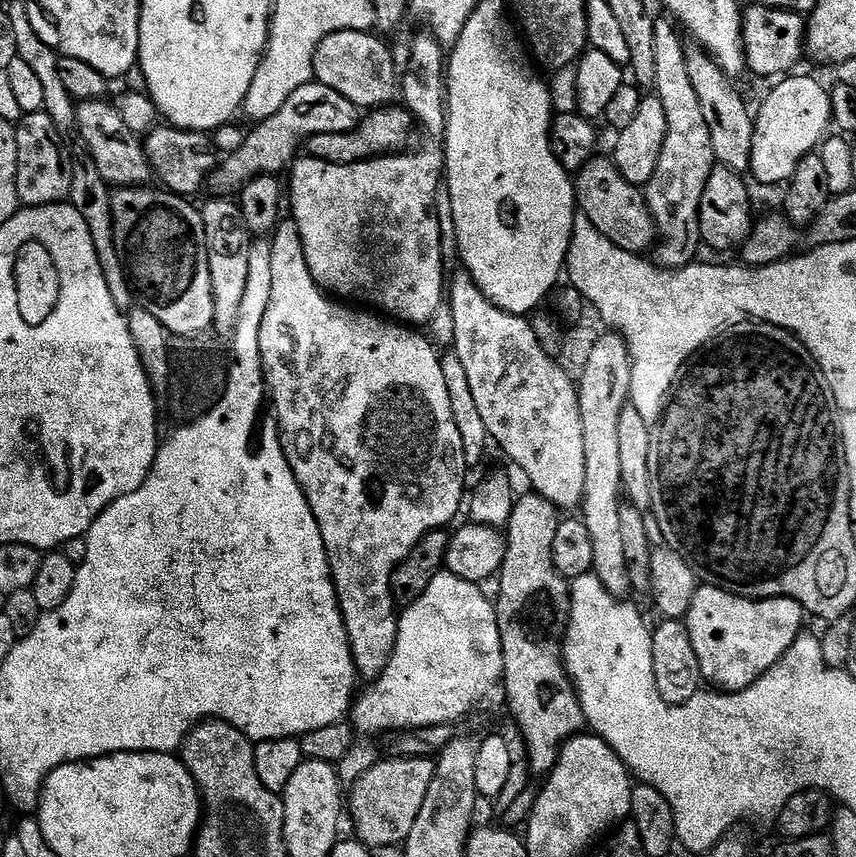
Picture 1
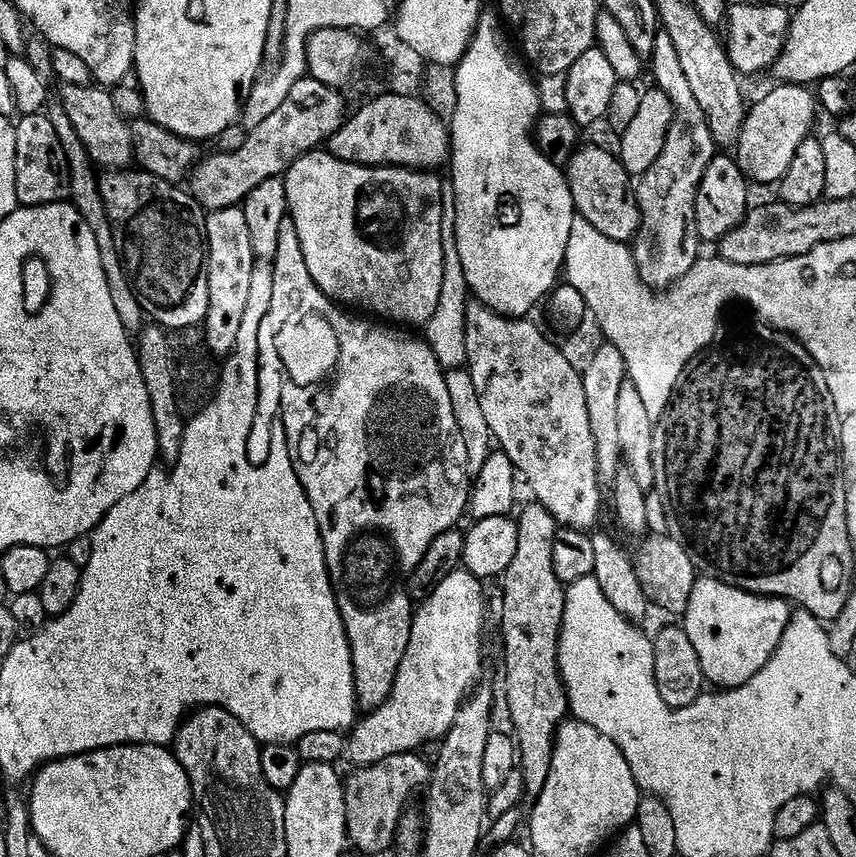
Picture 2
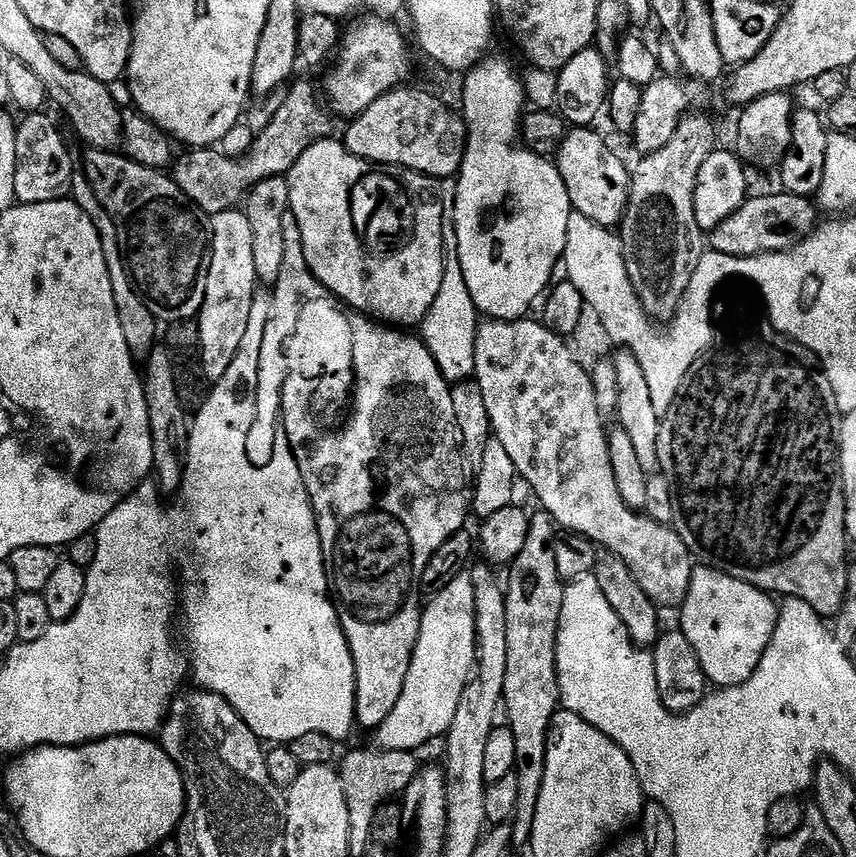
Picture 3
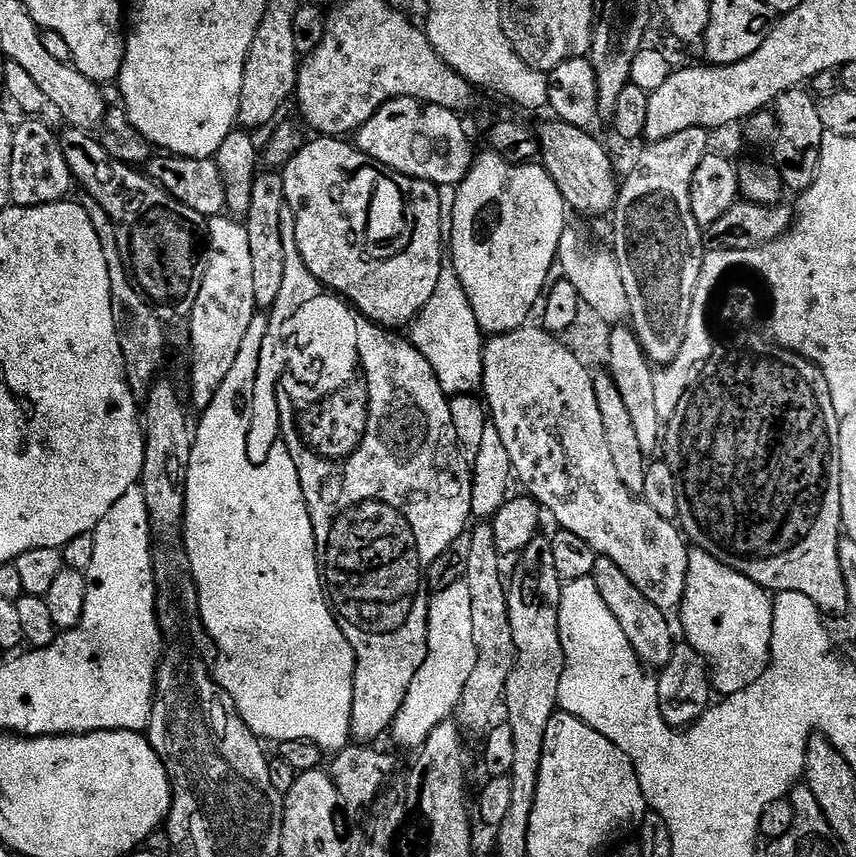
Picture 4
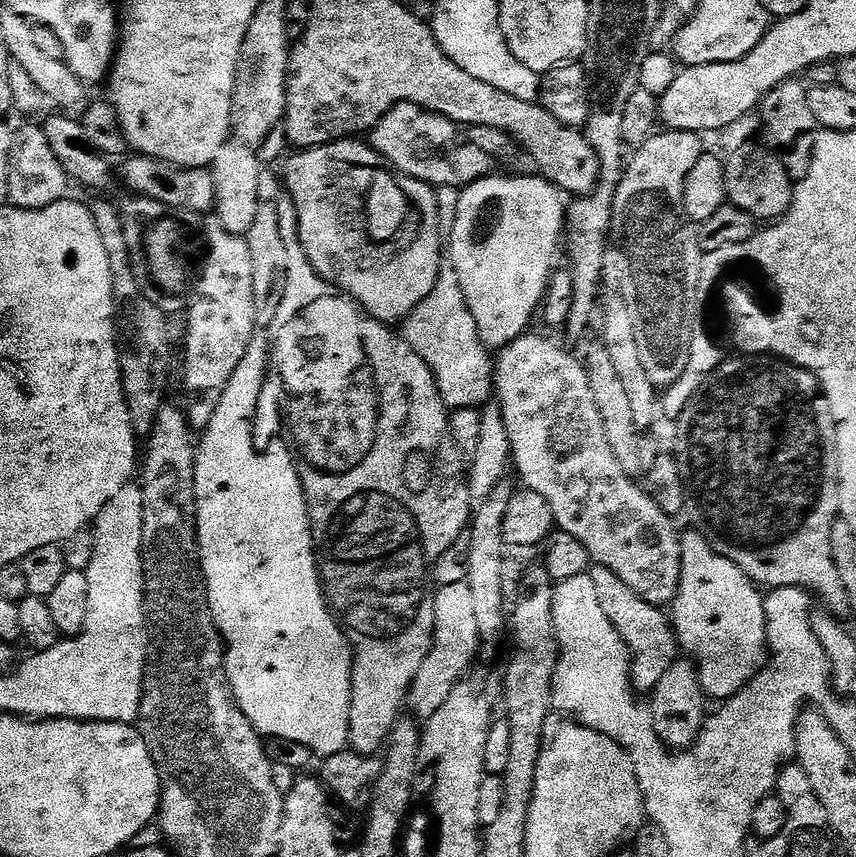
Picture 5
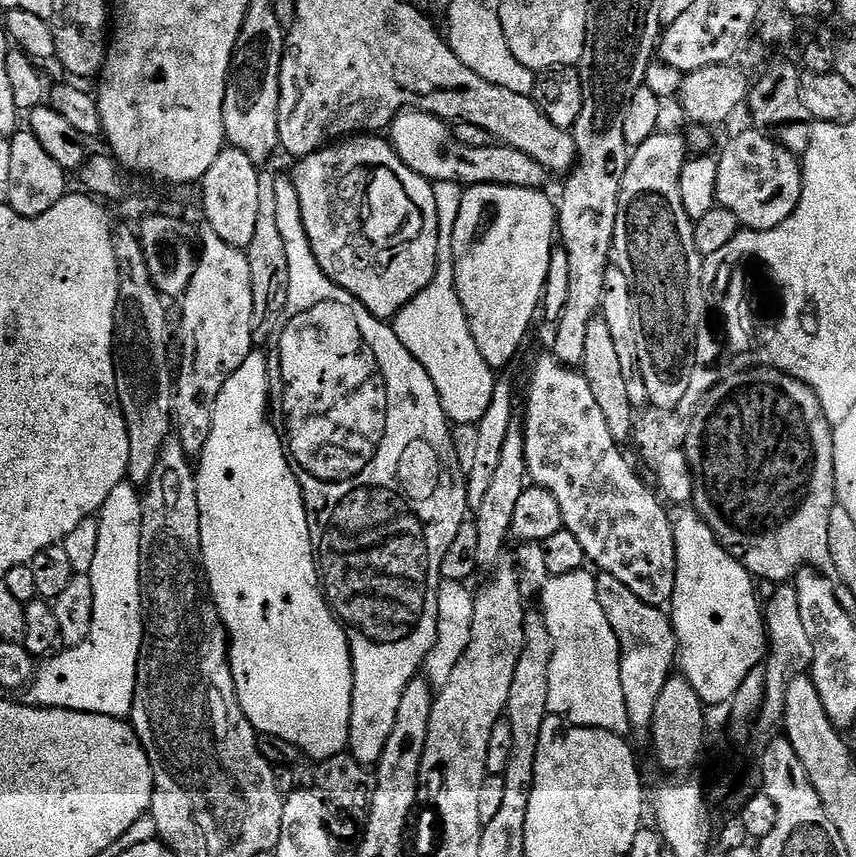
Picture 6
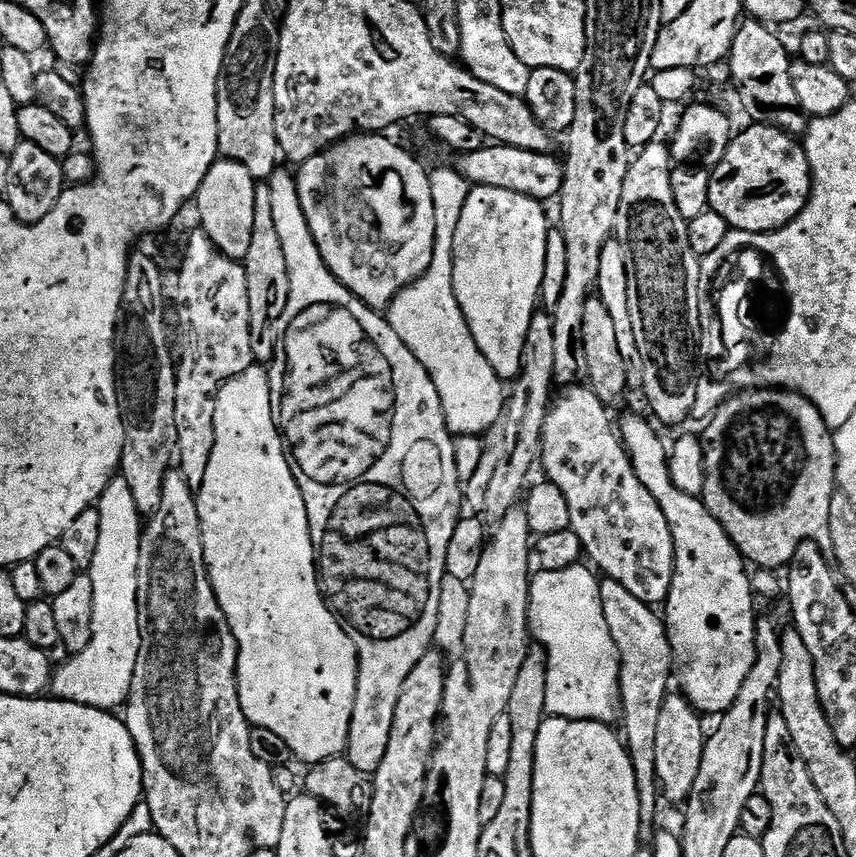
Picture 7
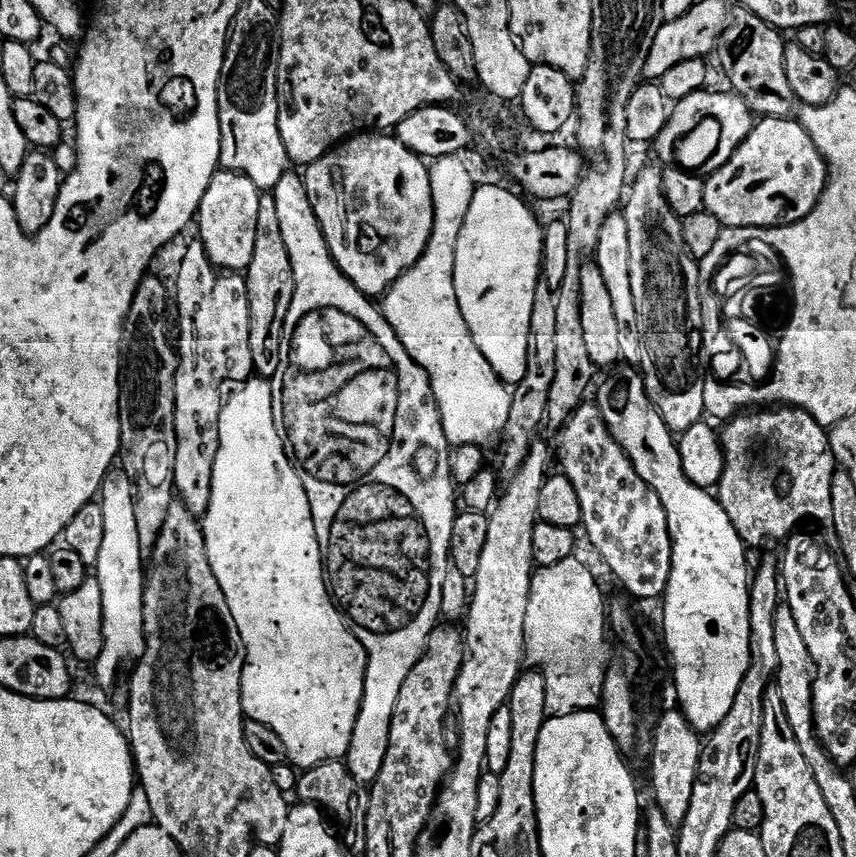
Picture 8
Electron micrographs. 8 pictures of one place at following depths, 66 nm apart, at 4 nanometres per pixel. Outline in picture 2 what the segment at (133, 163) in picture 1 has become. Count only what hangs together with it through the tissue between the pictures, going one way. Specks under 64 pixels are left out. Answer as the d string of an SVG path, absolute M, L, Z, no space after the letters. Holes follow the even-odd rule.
M95 83L86 86L66 84L59 90L58 102L66 114L70 114L70 122L74 122L74 130L78 130L78 138L82 138L93 164L104 170L127 169L133 163L136 145L132 143L131 123L120 113L118 106L114 106L112 92Z

